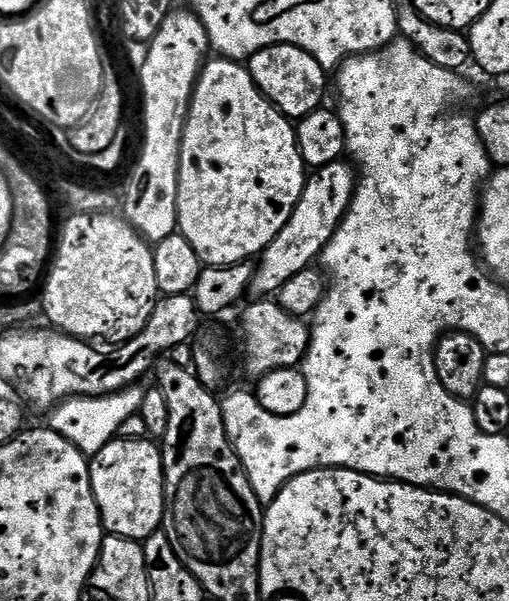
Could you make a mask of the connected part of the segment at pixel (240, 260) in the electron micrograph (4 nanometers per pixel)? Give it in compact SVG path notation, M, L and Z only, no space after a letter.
M223 58L209 59L200 69L200 76L196 79L196 89L192 91L192 101L188 107L188 117L184 123L184 133L180 143L180 165L178 166L178 232L192 243L201 265L228 268L232 264L243 264L259 257L260 253L270 246L270 242L278 238L290 214L294 214L294 206L298 206L298 198L302 198L305 179L306 165L298 150L293 121L283 116L262 94L262 90L258 90L252 75L243 63Z

